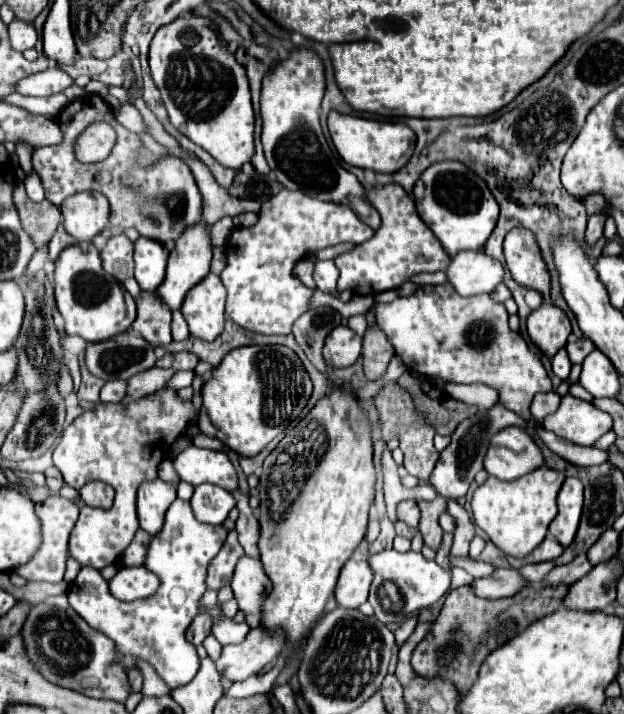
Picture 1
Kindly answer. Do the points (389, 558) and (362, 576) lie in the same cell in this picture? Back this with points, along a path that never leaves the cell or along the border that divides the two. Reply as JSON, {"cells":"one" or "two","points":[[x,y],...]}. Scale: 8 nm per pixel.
{"cells":"two","points":[[366,558],[367,562],[369,563],[369,568],[372,568],[373,573],[373,581],[369,590],[369,597],[367,601]]}

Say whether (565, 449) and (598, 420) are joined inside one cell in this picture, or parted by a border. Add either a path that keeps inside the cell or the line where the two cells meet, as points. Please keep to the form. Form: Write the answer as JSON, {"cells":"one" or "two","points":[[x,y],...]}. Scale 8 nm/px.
{"cells":"two","points":[[540,425],[545,430],[555,433],[558,437],[570,441],[570,443],[593,446]]}

